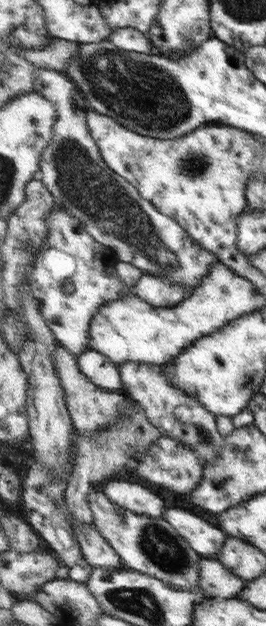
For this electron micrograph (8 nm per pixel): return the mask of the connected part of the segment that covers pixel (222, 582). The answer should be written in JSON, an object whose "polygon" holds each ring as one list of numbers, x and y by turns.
{"polygon":[[219,560,203,562,201,570,201,588,209,592,209,596,223,596,223,598,237,598,245,586,249,586,247,579,237,576]]}

